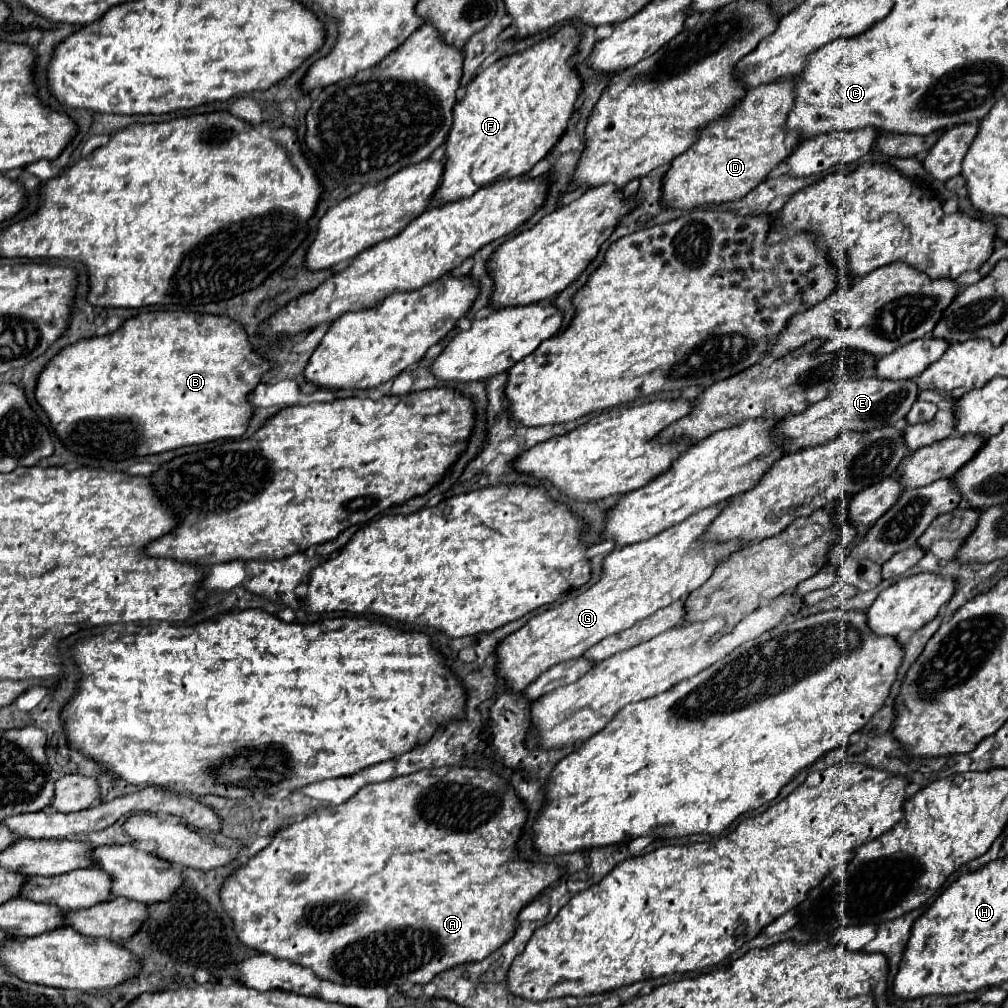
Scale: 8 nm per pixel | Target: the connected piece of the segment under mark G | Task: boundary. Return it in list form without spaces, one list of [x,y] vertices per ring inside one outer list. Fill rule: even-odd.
[[[726,501],[706,507],[686,521],[654,535],[652,539],[612,551],[604,559],[604,573],[596,585],[578,597],[532,617],[528,625],[508,635],[498,645],[496,665],[498,675],[504,677],[508,689],[526,689],[546,669],[562,661],[582,657],[584,651],[588,651],[604,637],[632,627],[636,621],[674,601],[686,599],[694,589],[698,589],[712,575],[716,565],[724,563],[732,553],[746,545],[742,541],[702,541],[708,525],[718,517],[724,505]]]

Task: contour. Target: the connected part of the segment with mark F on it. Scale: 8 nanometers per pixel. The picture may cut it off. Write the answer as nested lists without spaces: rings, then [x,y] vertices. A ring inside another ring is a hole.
[[[566,23],[554,35],[542,39],[526,51],[498,59],[472,79],[472,83],[466,87],[466,95],[454,105],[454,123],[446,139],[444,177],[434,195],[436,203],[470,197],[482,185],[494,183],[502,177],[524,175],[552,151],[572,119],[574,103],[582,89],[580,75],[568,65],[580,41],[582,35],[578,33],[576,25]]]

